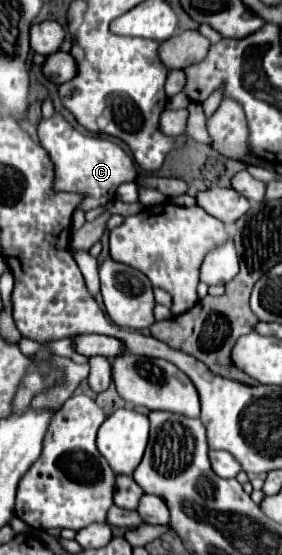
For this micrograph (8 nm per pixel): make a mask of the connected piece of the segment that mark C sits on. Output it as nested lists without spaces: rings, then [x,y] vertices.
[[[55,111],[49,119],[41,119],[39,139],[41,147],[49,151],[49,157],[57,167],[57,189],[83,193],[85,203],[81,203],[81,209],[85,211],[113,201],[115,191],[121,183],[137,179],[137,167],[133,159],[119,145],[101,137],[83,135],[59,111]]]

